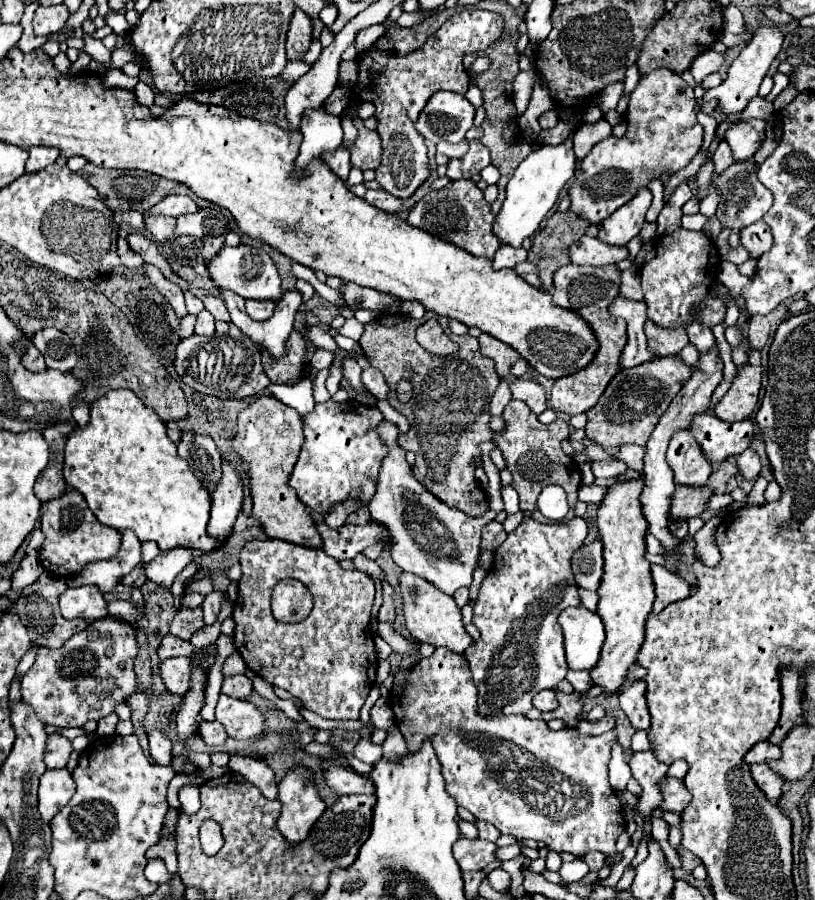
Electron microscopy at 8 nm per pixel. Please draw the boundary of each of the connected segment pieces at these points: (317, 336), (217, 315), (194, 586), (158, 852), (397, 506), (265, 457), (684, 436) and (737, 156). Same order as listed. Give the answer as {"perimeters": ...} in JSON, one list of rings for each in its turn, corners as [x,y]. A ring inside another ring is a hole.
{"perimeters":[[[[304,327],[304,333],[306,333],[306,337],[308,337],[316,347],[324,347],[324,349],[328,349],[328,351],[332,351],[332,353],[338,349],[336,341],[328,335],[328,331],[324,331],[324,329],[320,329],[320,327]]],[[[204,295],[202,301],[204,301],[206,309],[214,315],[214,319],[230,323],[230,313],[228,313],[228,309],[226,309],[226,303],[224,303],[220,297],[212,297],[212,295],[208,297],[208,295]]],[[[205,578],[202,580],[196,580],[191,582],[184,590],[184,594],[190,593],[190,591],[194,591],[196,593],[200,593],[205,596],[212,592],[213,590],[214,590],[214,581],[211,578]]],[[[167,838],[146,851],[146,858],[160,858],[164,861],[170,874],[178,874],[178,859],[176,852],[176,841],[174,838]]],[[[382,421],[380,429],[376,431],[380,433],[382,441],[390,447],[390,453],[382,461],[376,493],[368,503],[370,515],[374,521],[382,523],[390,531],[390,555],[402,571],[414,573],[430,581],[446,595],[454,595],[456,589],[472,583],[472,571],[480,555],[482,527],[504,509],[500,497],[500,471],[489,458],[489,452],[494,448],[494,444],[485,442],[479,447],[483,468],[489,480],[485,492],[488,502],[492,502],[492,509],[482,517],[468,517],[458,509],[448,509],[448,505],[436,501],[436,497],[432,497],[432,493],[428,493],[424,485],[420,485],[420,481],[412,477],[410,465],[404,459],[404,449],[400,449],[396,443],[398,437],[396,425]]],[[[256,397],[244,411],[240,411],[238,435],[232,445],[248,465],[254,517],[262,523],[266,535],[270,539],[296,543],[310,549],[322,549],[322,537],[316,531],[316,523],[308,515],[306,505],[296,497],[296,491],[288,487],[288,479],[302,445],[302,417],[298,411],[282,405],[274,397]]],[[[682,429],[676,433],[676,437],[670,439],[666,457],[674,471],[674,483],[680,483],[680,485],[708,483],[712,465],[708,463],[698,441],[692,437],[690,429]]],[[[748,119],[730,125],[726,129],[724,139],[728,141],[734,153],[734,161],[746,161],[754,157],[754,153],[764,141],[764,133],[766,133],[766,121],[762,119]]]]}

